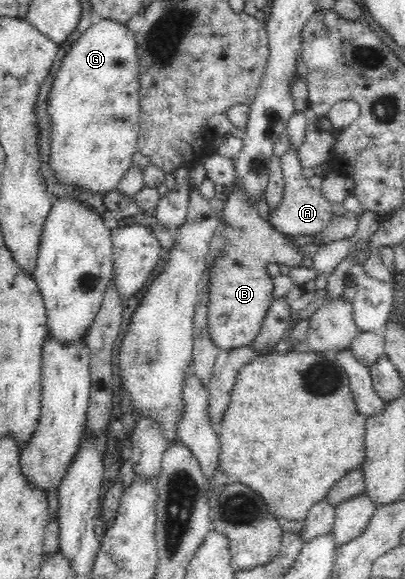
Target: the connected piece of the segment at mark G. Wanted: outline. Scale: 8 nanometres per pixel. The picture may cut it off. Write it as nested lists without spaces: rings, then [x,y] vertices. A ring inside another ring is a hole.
[[[103,18],[92,24],[63,57],[48,95],[50,161],[59,183],[69,183],[75,189],[104,195],[117,189],[132,164],[132,155],[138,150],[140,117],[140,70],[135,35],[136,32],[130,30],[126,23]]]

